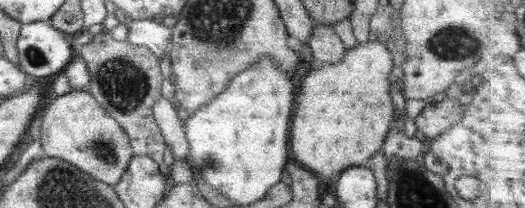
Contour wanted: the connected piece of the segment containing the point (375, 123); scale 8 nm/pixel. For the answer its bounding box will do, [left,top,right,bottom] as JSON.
[289,41,396,179]

